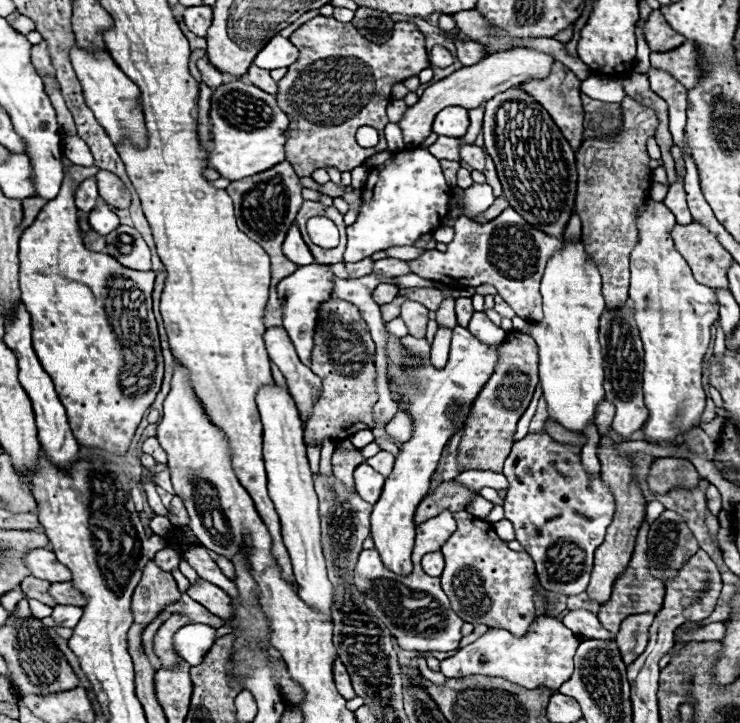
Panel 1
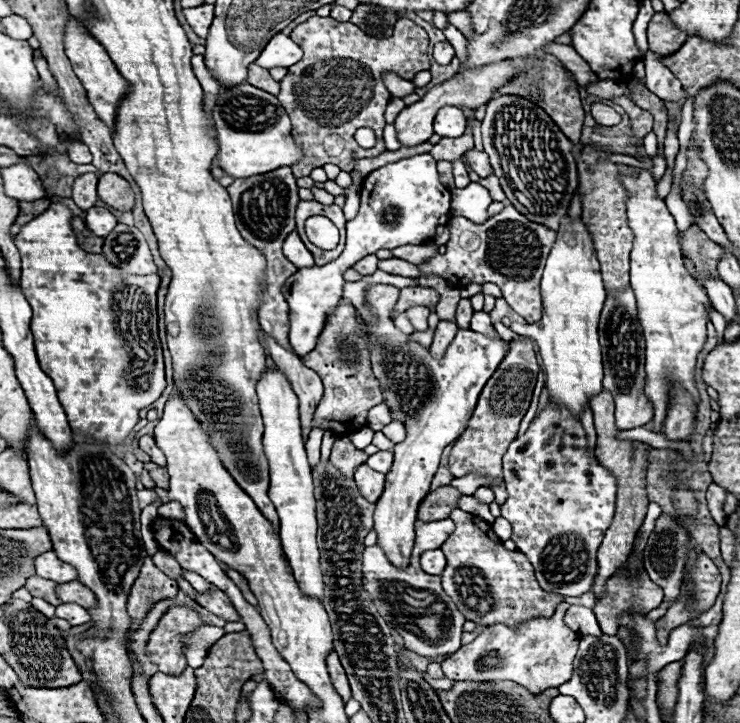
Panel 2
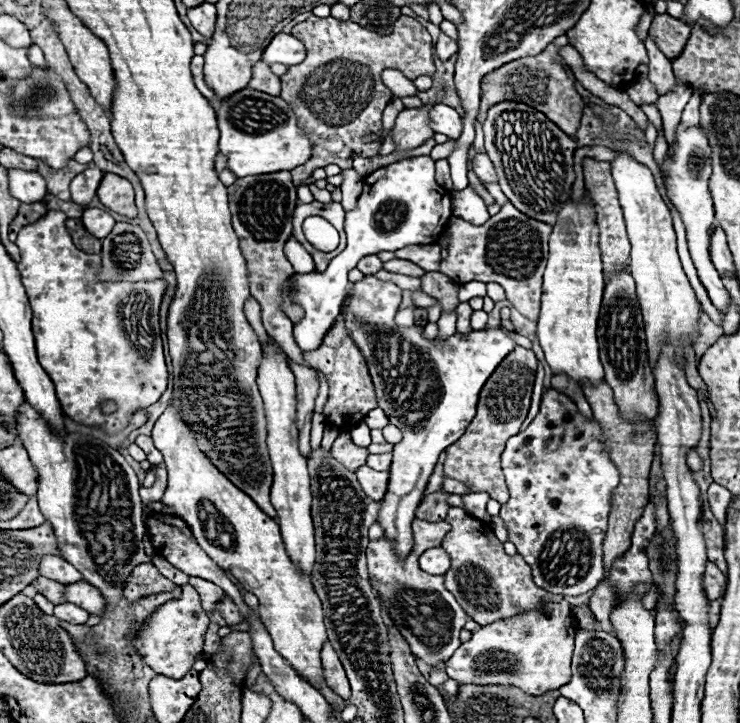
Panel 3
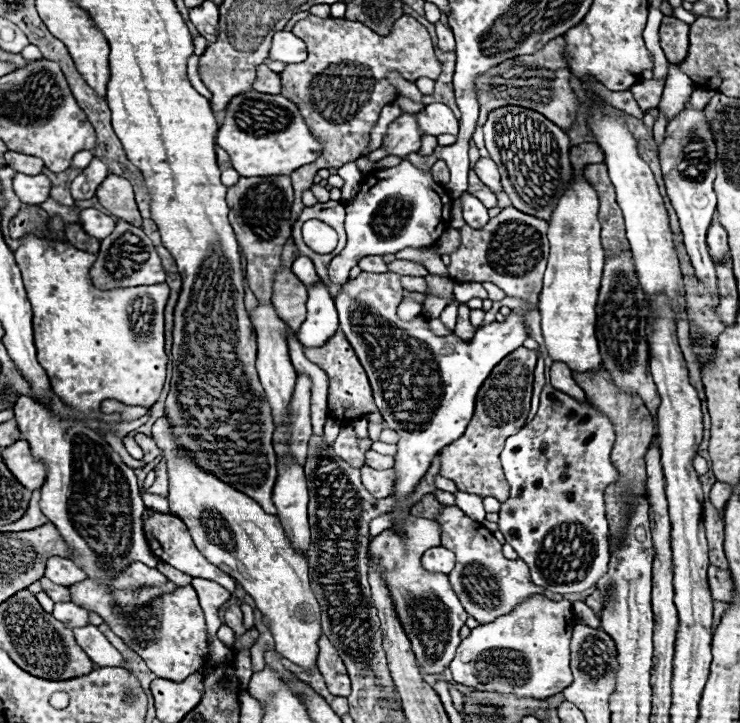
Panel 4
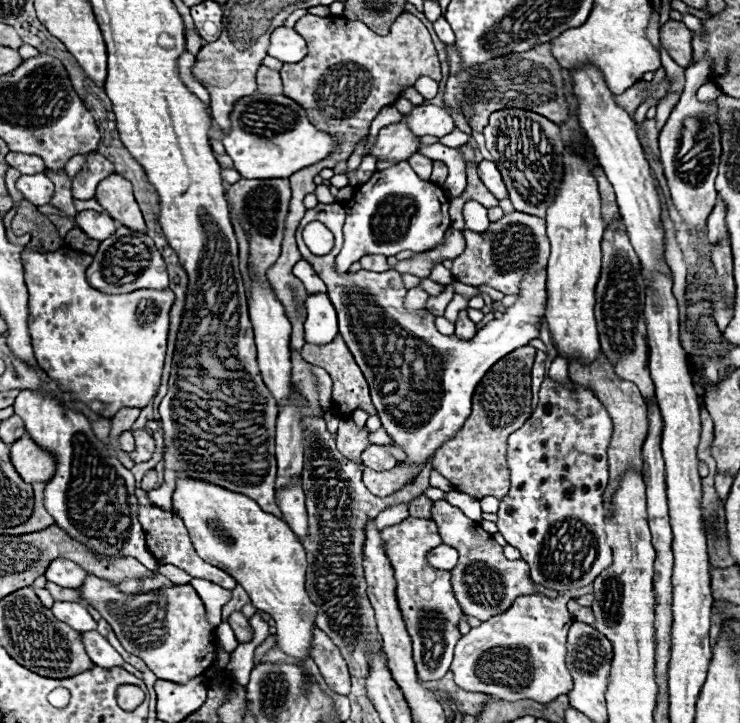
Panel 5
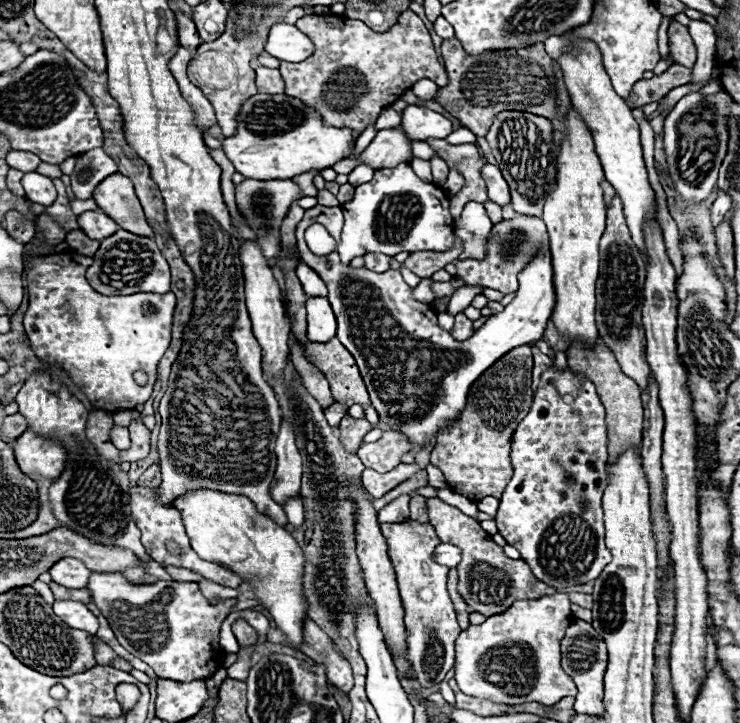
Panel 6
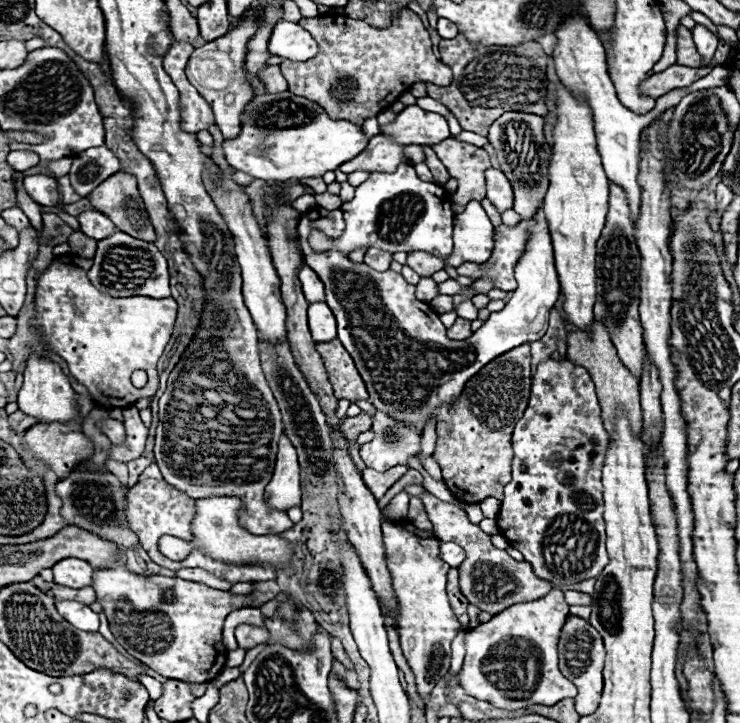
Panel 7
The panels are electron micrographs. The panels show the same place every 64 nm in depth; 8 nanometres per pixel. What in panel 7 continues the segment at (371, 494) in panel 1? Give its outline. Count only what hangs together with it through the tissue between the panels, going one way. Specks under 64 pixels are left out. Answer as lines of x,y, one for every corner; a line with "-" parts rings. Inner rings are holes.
394,466
386,472
376,472
372,468
366,468
362,470
362,480
364,484
370,488
370,492
376,496
376,498
382,498
386,494
386,490
398,480
402,478
402,474
406,474
410,468
408,466

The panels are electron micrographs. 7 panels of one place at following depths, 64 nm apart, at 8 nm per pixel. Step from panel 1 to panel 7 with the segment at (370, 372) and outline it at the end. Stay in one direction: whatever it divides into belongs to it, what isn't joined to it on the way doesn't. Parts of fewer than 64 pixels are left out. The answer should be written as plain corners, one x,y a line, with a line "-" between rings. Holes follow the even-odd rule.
338,340
320,342
316,344
316,350
322,356
328,380
338,400
346,398
350,402
356,402
356,400
368,398
366,386
354,366
354,360
350,358
350,354
344,350
344,346

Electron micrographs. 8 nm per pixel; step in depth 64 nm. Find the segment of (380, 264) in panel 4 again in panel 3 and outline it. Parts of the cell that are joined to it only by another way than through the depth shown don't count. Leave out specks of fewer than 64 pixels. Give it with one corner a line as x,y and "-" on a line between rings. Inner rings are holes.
366,256
366,258
362,258
360,262
358,262
358,266
356,266
362,274
376,274
378,270
382,270
382,260
378,258
378,256

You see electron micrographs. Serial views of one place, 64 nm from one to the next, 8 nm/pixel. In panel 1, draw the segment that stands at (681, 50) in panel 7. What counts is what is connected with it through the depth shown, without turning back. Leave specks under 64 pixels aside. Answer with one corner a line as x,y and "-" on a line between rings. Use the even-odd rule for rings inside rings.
652,10
648,14
648,18
642,22
642,34
644,34
650,50
660,50
660,52
674,50
686,42
682,38
682,34
674,32
668,26
668,22
662,18
662,14
658,10

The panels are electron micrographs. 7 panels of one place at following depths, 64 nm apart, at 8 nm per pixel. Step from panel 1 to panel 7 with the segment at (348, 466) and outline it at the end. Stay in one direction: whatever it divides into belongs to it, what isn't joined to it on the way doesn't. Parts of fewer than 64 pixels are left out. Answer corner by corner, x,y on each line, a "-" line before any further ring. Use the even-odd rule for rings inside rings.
362,412
362,414
354,416
354,418
344,418
340,422
340,432
348,440
348,444
354,444
358,434
362,434
362,432
366,432
370,428
372,428
372,420
370,420
370,416
366,412

